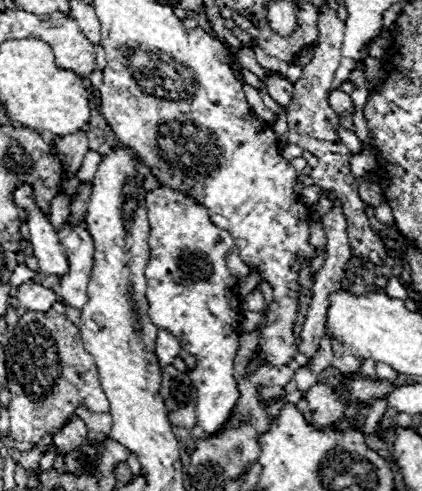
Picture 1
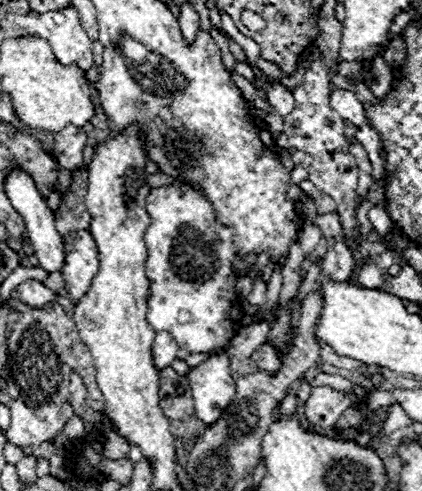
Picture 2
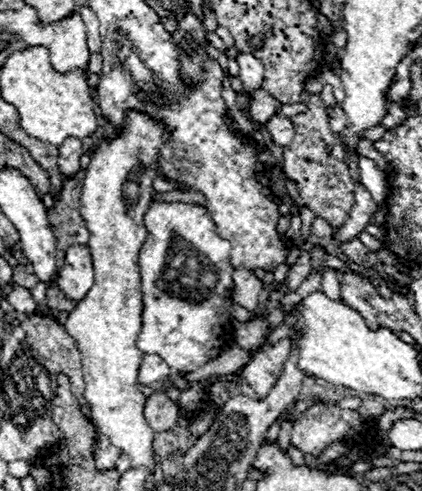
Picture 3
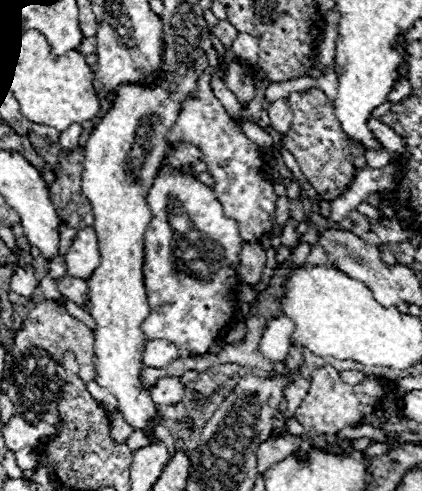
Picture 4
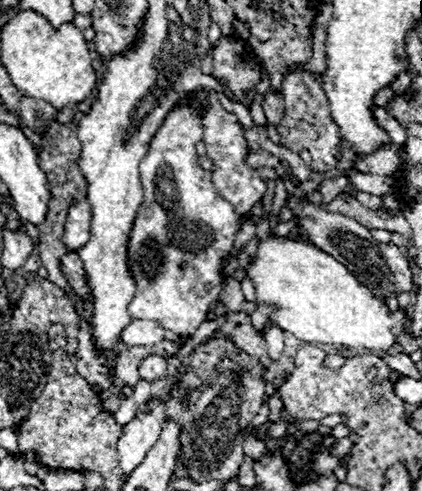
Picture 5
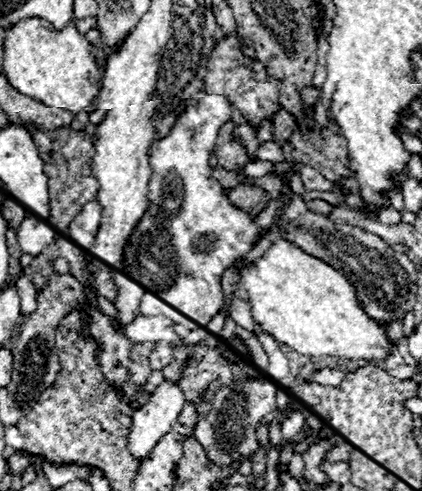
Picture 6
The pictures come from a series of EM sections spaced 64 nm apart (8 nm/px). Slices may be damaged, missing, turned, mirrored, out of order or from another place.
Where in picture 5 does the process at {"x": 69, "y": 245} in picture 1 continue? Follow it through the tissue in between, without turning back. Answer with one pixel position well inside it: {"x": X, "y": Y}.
{"x": 77, "y": 232}

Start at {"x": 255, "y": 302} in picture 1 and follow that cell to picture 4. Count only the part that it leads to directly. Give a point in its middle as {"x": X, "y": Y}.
{"x": 253, "y": 256}

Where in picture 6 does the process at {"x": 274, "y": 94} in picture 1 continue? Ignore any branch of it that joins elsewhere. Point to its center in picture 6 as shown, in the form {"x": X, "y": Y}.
{"x": 284, "y": 125}

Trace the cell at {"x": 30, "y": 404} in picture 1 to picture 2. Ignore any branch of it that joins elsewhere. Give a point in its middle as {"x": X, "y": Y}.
{"x": 45, "y": 345}

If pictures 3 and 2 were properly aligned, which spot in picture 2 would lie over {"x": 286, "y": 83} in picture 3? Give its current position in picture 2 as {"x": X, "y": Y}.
{"x": 284, "y": 60}

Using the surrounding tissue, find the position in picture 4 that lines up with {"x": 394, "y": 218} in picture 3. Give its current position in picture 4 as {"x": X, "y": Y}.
{"x": 397, "y": 191}

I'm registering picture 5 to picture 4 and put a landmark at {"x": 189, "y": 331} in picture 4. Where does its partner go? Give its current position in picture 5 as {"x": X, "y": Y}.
{"x": 179, "y": 311}

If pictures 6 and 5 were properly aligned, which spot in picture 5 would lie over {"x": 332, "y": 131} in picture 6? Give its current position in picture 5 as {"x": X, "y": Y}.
{"x": 319, "y": 120}

